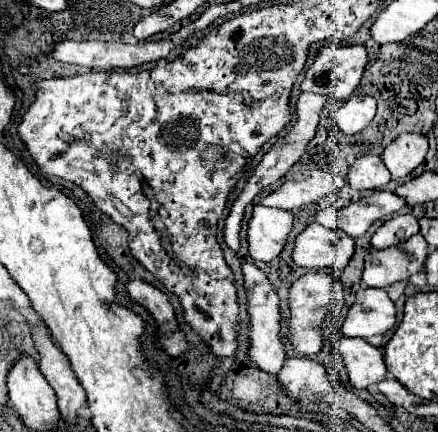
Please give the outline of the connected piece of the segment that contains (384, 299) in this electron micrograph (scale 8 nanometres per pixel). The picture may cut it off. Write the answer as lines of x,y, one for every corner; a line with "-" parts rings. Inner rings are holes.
360,288
354,296
354,304
348,308
342,320
342,336
370,338
374,334
386,334
396,324
394,302
382,288

